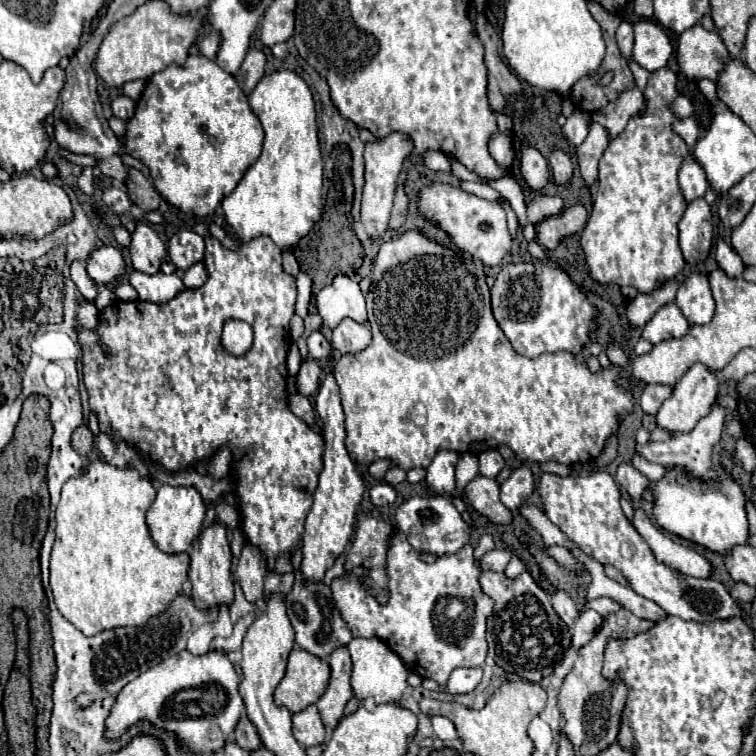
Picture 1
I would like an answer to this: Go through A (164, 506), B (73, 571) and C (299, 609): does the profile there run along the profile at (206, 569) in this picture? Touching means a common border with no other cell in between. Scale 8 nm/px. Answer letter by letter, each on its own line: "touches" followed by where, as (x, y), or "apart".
A: touches (195, 538)
B: touches (188, 566)
C: apart

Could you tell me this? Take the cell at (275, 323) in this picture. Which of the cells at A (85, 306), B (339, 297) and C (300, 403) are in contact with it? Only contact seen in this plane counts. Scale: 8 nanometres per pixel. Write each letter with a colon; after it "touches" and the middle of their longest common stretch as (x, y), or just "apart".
A: touches (90, 328)
B: apart
C: touches (296, 414)

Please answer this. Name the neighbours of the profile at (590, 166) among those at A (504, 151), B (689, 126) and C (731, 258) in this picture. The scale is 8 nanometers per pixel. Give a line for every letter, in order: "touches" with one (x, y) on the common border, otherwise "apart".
A: apart
B: apart
C: apart

